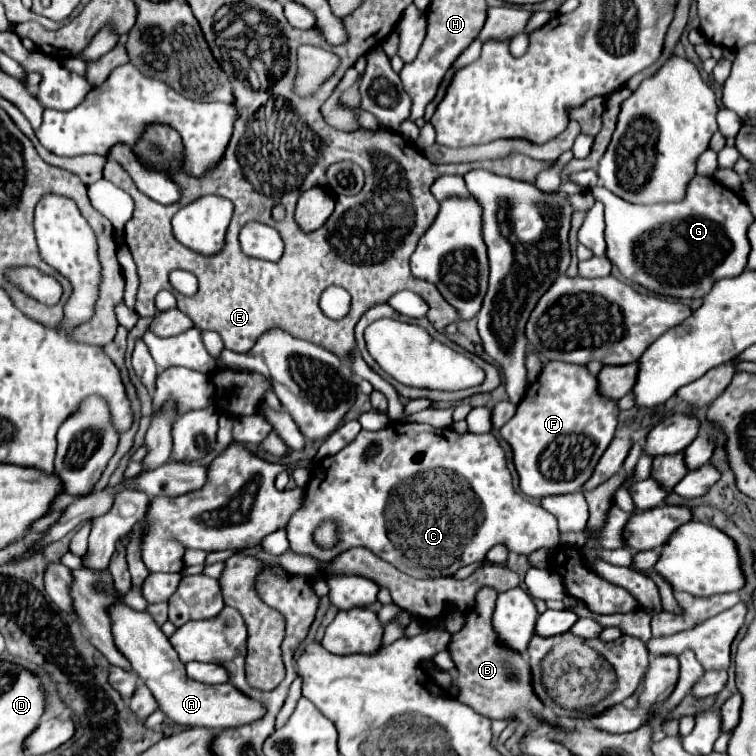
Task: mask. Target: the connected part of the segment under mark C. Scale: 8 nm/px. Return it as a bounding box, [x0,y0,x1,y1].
[288,421,560,579]

